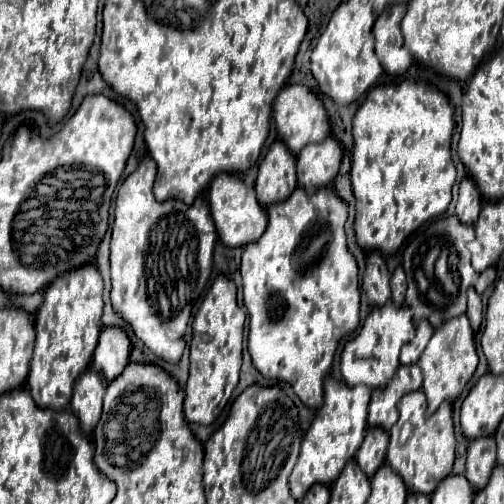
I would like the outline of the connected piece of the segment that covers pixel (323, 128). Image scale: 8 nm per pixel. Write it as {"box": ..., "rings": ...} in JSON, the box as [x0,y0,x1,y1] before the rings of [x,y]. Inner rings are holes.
{"box":[274,85,330,155],"rings":[[[286,85],[276,101],[274,101],[274,121],[276,121],[276,131],[280,135],[280,139],[286,143],[286,147],[298,155],[298,151],[308,145],[308,143],[320,143],[328,137],[330,133],[330,123],[328,123],[328,115],[324,105],[318,101],[318,97],[314,93],[310,93],[304,85]]]}

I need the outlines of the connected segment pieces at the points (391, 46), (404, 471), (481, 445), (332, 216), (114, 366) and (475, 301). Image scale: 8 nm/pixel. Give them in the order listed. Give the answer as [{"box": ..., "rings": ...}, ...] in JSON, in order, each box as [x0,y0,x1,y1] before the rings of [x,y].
[{"box":[372,3,412,75],"rings":[[[404,3],[386,7],[386,11],[378,15],[372,27],[372,33],[376,39],[376,55],[384,71],[392,75],[404,73],[412,63],[412,55],[410,51],[406,51],[406,45],[402,43],[402,31],[400,31],[400,21],[404,13],[406,13]]]},{"box":[386,391,456,495],"rings":[[[414,391],[400,399],[398,403],[400,417],[390,429],[390,445],[388,445],[386,461],[404,479],[408,491],[432,495],[440,479],[444,479],[452,471],[456,439],[454,439],[454,427],[452,427],[450,401],[444,401],[432,415],[426,415],[426,409],[428,409],[428,403],[422,391]]]},{"box":[466,435,496,491],"rings":[[[492,435],[470,441],[466,459],[466,479],[478,491],[488,483],[488,477],[496,465],[496,441]]]},{"box":[240,187,360,409],"rings":[[[296,187],[286,203],[274,203],[266,211],[268,229],[258,243],[244,247],[240,263],[244,307],[250,315],[248,351],[254,367],[264,377],[290,383],[304,405],[318,409],[322,405],[322,379],[332,367],[338,341],[352,333],[360,321],[358,265],[346,241],[348,203],[332,187],[322,187],[314,193]]]},{"box":[92,327,132,381],"rings":[[[104,327],[100,331],[98,347],[92,357],[92,367],[106,379],[112,381],[128,365],[132,343],[120,327]]]},{"box":[466,289,482,331],"rings":[[[474,289],[468,291],[468,311],[466,311],[466,315],[472,323],[472,329],[478,331],[480,323],[482,323],[482,299]]]}]

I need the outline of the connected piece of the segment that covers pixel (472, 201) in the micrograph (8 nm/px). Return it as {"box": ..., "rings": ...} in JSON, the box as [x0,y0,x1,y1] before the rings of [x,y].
{"box":[456,177,482,225],"rings":[[[464,177],[462,183],[460,183],[456,215],[462,223],[472,225],[472,223],[476,223],[476,219],[480,215],[480,209],[482,209],[482,195],[480,195],[476,183],[472,179]]]}

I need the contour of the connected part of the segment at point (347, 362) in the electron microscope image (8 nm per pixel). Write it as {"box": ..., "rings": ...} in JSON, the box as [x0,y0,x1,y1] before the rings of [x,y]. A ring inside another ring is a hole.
{"box":[340,303,414,387],"rings":[[[386,303],[382,307],[374,307],[362,329],[356,333],[354,339],[346,341],[344,351],[340,355],[340,371],[344,381],[354,387],[354,385],[368,385],[368,387],[384,387],[388,383],[388,379],[394,375],[394,371],[398,369],[400,361],[400,347],[404,343],[408,343],[414,335],[414,321],[412,321],[412,309],[402,305],[398,307],[396,303]]]}

